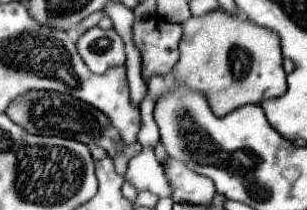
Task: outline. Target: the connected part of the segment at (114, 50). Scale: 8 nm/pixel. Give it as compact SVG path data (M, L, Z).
M89 28L77 40L77 52L93 74L103 74L113 66L125 64L125 46L115 30Z

